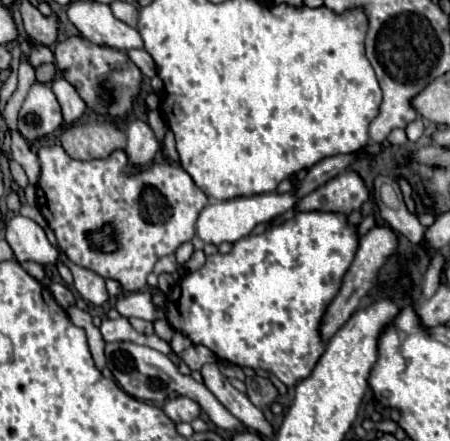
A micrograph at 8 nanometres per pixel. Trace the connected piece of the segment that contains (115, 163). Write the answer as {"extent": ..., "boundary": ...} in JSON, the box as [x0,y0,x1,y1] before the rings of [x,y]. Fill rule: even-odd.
{"extent":[37,146,207,292],"boundary":[[[61,146],[39,150],[41,176],[37,182],[37,208],[57,236],[61,250],[67,258],[93,270],[103,278],[121,282],[125,292],[139,292],[147,288],[147,274],[153,270],[161,256],[173,254],[183,242],[195,234],[195,222],[207,204],[207,196],[195,186],[193,178],[179,166],[155,162],[135,176],[127,176],[127,156],[115,150],[107,160],[73,160]],[[111,224],[119,250],[103,254],[91,248],[87,232]]]}

